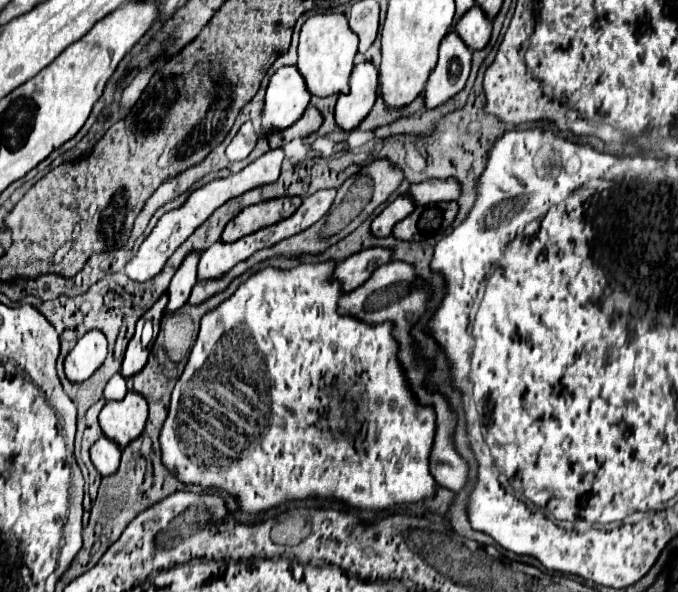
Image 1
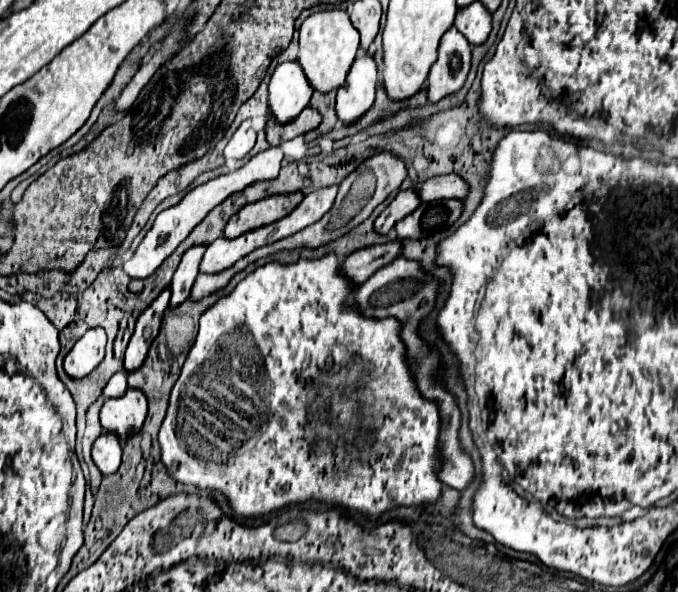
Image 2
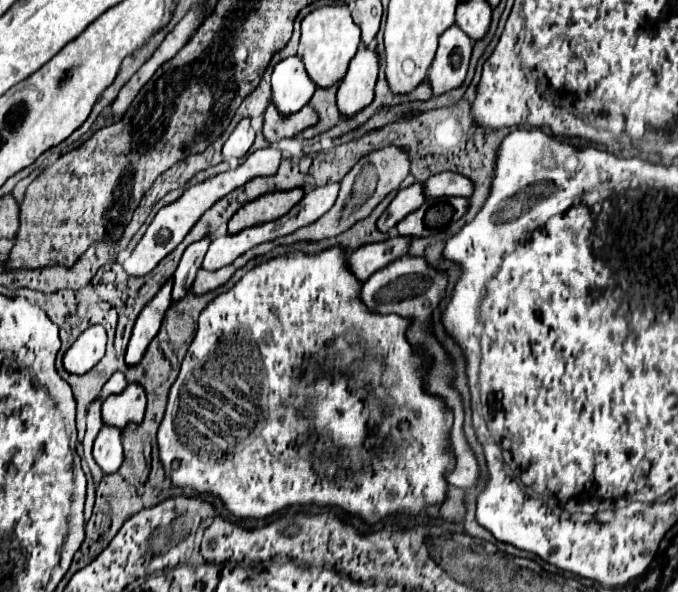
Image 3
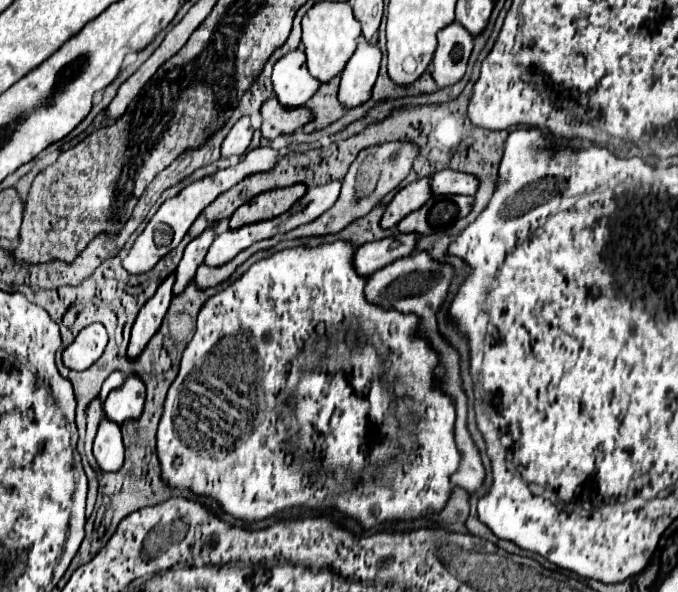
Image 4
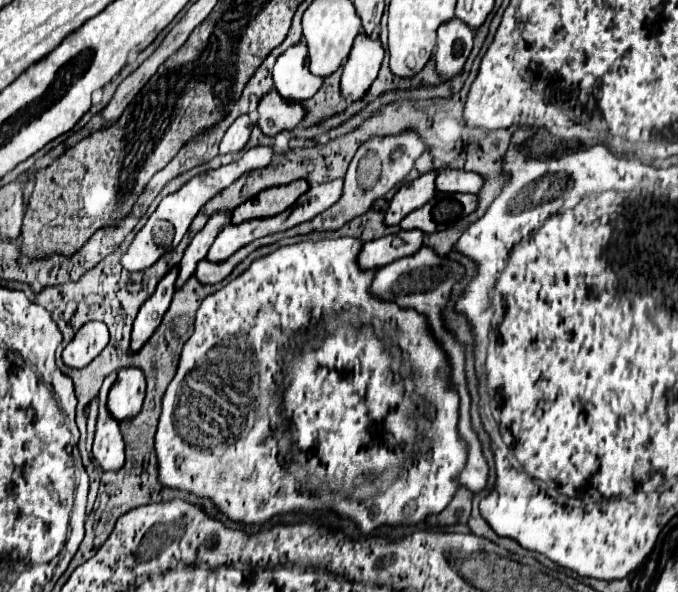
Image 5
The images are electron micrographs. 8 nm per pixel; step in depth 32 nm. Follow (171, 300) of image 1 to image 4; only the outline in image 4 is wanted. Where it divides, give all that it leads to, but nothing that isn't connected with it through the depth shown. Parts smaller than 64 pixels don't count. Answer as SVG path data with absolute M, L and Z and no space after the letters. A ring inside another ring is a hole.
M208 228L204 234L200 234L200 238L194 238L186 250L184 250L184 256L176 268L176 282L174 282L174 296L178 296L180 292L184 292L184 288L194 280L194 274L198 270L198 266L204 262L204 256L210 248L214 240L214 230Z

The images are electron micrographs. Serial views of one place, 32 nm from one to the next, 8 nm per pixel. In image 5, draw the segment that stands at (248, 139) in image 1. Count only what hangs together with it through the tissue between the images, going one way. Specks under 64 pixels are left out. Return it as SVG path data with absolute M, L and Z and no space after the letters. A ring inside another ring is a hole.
M244 114L240 116L226 132L226 136L220 142L220 154L236 154L240 150L244 150L244 146L248 144L252 132L252 122L250 118Z

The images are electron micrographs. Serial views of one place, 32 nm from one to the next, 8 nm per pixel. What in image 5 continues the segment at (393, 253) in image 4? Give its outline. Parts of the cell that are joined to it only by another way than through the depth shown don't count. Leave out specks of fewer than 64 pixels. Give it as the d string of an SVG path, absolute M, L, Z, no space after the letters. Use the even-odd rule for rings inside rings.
M414 230L414 232L398 232L392 236L366 242L358 254L360 270L376 270L398 258L412 256L416 250L420 250L422 238L424 234Z

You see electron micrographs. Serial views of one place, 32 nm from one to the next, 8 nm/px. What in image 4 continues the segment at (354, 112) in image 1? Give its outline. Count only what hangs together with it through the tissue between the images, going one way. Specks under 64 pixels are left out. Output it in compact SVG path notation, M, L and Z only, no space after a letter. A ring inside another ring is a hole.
M360 38L358 48L342 72L338 100L346 110L352 110L372 98L372 86L378 76L382 52L376 44Z

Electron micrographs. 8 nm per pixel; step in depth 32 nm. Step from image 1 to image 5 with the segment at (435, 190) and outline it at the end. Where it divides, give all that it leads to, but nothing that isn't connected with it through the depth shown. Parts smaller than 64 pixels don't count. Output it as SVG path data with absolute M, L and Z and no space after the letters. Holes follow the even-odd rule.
M440 170L436 176L436 190L438 192L460 192L460 194L476 194L480 190L480 176L474 172L460 172L460 170Z

